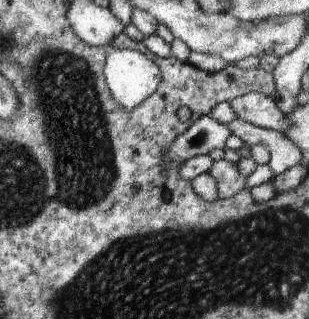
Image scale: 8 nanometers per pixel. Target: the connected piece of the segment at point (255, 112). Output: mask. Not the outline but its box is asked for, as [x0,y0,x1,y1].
[229,92,290,135]

